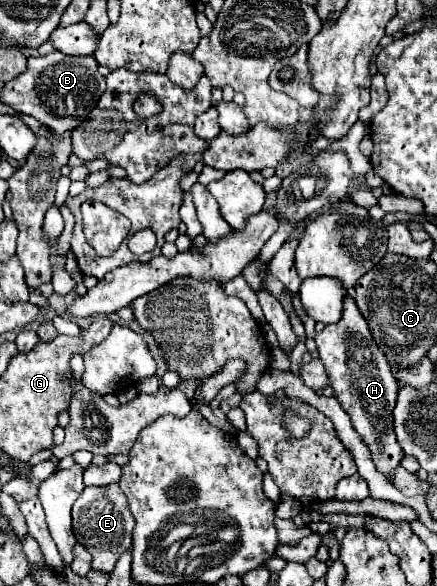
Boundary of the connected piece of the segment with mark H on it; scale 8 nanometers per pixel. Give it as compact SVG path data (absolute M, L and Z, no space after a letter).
M352 296L344 298L340 322L328 324L322 332L316 334L316 346L322 364L330 374L330 384L336 392L336 398L346 410L346 414L352 418L354 430L370 448L378 472L384 474L386 470L396 470L400 466L400 460L404 458L404 452L394 438L394 426L392 426L392 410L396 404L398 384L388 370L384 354L370 338L368 324L360 314L356 300Z

